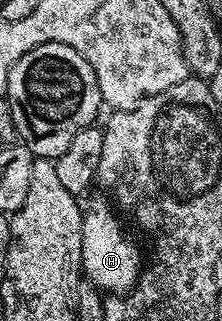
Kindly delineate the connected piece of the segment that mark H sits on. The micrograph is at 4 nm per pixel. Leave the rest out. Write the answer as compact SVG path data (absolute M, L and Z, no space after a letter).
M107 202L84 211L82 225L82 275L89 283L104 293L127 293L131 291L142 270L142 255L128 240L122 224L116 220L117 212Z

